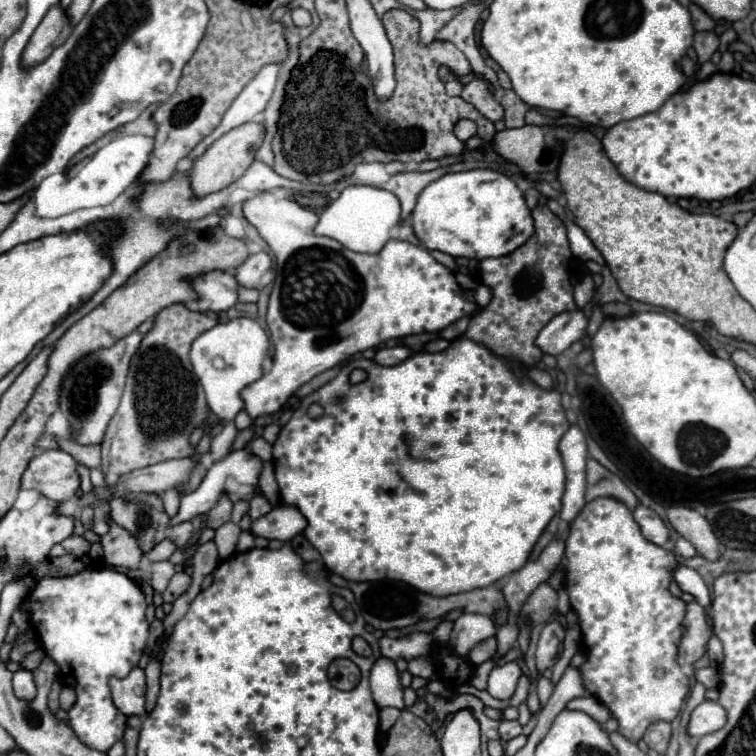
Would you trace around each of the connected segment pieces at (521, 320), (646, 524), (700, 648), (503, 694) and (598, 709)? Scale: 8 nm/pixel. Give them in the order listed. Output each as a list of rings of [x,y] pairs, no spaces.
[[[536,205],[532,209],[536,231],[514,253],[480,261],[482,283],[494,293],[488,307],[470,317],[466,337],[486,345],[490,351],[502,357],[510,357],[516,363],[534,367],[542,359],[536,337],[540,329],[558,313],[574,311],[574,285],[572,285],[572,251],[566,237],[564,223],[546,207]]]
[[[638,507],[638,509],[634,509],[634,519],[636,519],[636,523],[640,525],[642,535],[644,535],[648,541],[652,541],[652,543],[656,543],[656,545],[660,545],[660,547],[664,547],[664,545],[668,543],[670,531],[668,531],[668,527],[664,525],[664,521],[662,521],[652,509],[648,509],[648,507]]]
[[[698,603],[688,605],[684,625],[686,625],[686,631],[684,631],[684,637],[680,641],[678,663],[692,665],[706,653],[706,645],[708,645],[714,629],[710,625],[708,611]]]
[[[506,663],[500,667],[494,667],[488,677],[488,693],[496,699],[510,699],[516,691],[516,683],[522,675],[522,669],[518,663]]]
[[[594,697],[575,698],[568,703],[568,709],[584,711],[584,713],[588,713],[590,717],[594,717],[600,723],[606,723],[610,719],[610,711]]]

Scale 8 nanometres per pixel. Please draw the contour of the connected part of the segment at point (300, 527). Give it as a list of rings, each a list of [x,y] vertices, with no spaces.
[[[280,503],[274,507],[268,515],[256,519],[250,527],[254,535],[266,537],[266,539],[280,539],[280,541],[290,541],[292,537],[300,535],[306,529],[308,521],[306,517],[292,505]]]

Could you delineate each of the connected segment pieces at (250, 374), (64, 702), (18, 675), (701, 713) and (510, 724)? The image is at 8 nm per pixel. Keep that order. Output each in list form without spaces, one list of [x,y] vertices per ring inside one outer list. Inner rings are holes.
[[[238,317],[228,323],[218,323],[212,329],[204,331],[200,337],[196,337],[190,349],[192,369],[206,391],[208,407],[218,415],[220,421],[224,423],[232,421],[236,413],[244,407],[240,391],[248,387],[252,381],[258,381],[262,377],[262,363],[268,349],[270,341],[266,331],[256,319],[250,317]]]
[[[64,686],[59,697],[60,708],[68,711],[76,701],[76,693],[74,689]]]
[[[20,669],[14,673],[14,693],[24,701],[32,701],[36,697],[36,685],[32,679],[32,671]]]
[[[704,701],[692,711],[692,717],[688,723],[688,735],[694,739],[704,737],[708,733],[722,729],[724,721],[726,721],[724,707],[718,705],[716,701]]]
[[[502,719],[502,723],[506,725],[500,725],[500,737],[518,737],[522,733],[522,725],[518,721]]]

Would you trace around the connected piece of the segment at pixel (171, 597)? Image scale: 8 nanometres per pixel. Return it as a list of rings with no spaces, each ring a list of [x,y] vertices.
[[[178,571],[178,573],[174,573],[174,577],[170,579],[170,583],[168,583],[168,589],[162,593],[162,599],[166,601],[166,603],[174,603],[188,587],[190,587],[190,575],[186,575],[184,571]]]

